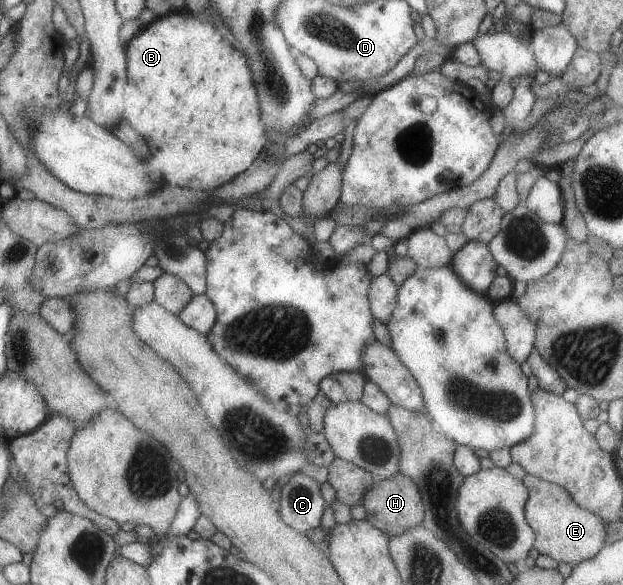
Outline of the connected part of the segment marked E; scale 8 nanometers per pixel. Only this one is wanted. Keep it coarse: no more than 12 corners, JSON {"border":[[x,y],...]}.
{"border":[[521,478],[533,548],[571,566],[605,543],[605,522],[557,484]]}

